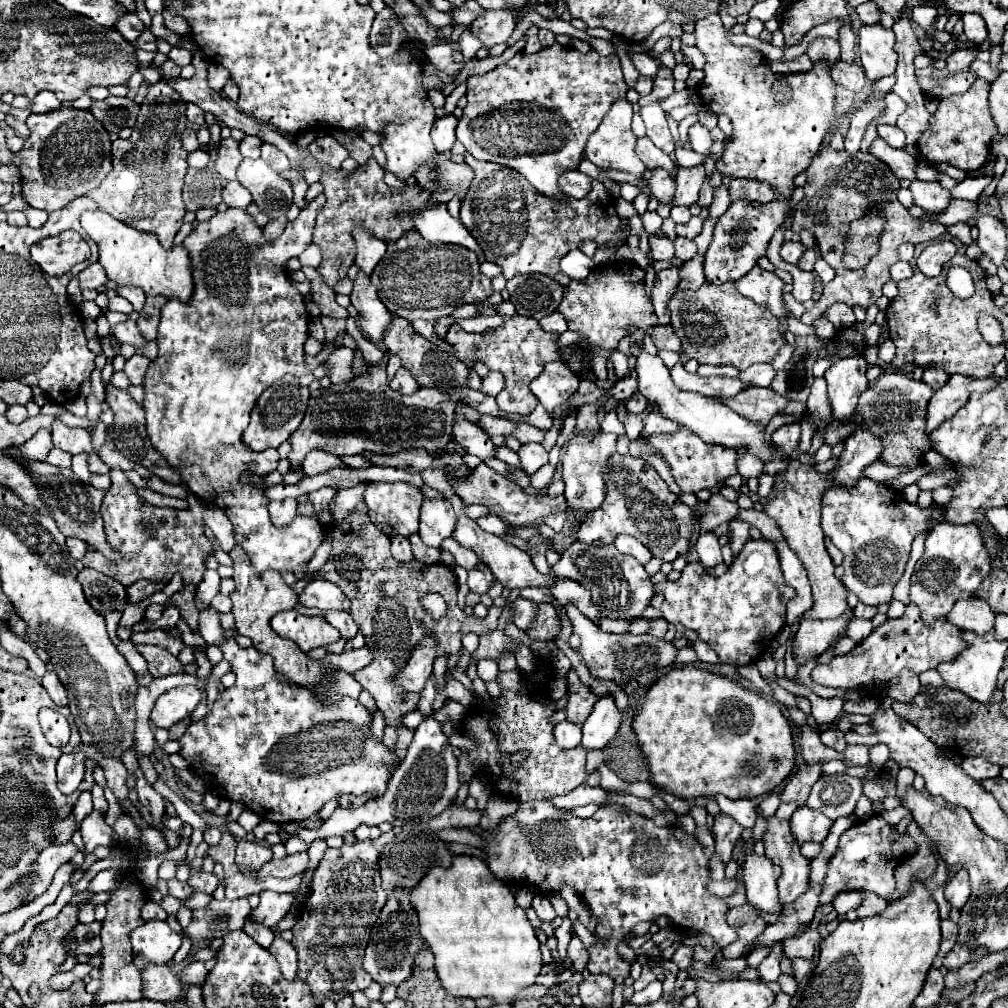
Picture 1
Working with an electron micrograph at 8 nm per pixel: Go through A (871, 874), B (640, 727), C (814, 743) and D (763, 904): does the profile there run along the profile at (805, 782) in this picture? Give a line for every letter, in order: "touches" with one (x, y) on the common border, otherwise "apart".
A: apart
B: touches (788, 777)
C: touches (815, 762)
D: apart

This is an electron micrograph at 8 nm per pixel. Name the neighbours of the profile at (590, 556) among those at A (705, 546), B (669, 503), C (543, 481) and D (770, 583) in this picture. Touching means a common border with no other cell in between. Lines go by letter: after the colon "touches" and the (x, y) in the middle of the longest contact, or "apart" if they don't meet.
A: apart
B: touches (593, 544)
C: apart
D: touches (652, 595)

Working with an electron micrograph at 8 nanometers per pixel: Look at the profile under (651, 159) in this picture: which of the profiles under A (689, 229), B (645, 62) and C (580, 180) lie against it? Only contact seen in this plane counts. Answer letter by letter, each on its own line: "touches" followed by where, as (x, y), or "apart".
A: apart
B: apart
C: apart

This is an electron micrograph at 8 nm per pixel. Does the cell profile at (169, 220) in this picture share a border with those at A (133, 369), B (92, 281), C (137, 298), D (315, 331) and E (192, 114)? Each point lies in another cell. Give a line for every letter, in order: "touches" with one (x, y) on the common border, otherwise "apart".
A: apart
B: apart
C: apart
D: apart
E: touches (185, 114)

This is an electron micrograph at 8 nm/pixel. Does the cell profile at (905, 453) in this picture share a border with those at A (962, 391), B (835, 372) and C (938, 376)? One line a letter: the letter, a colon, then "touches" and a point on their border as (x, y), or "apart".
A: touches (925, 413)
B: touches (857, 402)
C: touches (928, 385)

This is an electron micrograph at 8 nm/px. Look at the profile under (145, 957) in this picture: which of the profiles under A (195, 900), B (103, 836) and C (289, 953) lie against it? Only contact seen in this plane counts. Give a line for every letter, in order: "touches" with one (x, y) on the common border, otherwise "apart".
A: apart
B: apart
C: apart

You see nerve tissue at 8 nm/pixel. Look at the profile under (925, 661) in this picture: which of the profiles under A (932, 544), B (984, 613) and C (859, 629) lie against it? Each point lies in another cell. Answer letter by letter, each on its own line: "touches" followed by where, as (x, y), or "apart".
A: touches (923, 618)
B: touches (954, 625)
C: touches (867, 636)

